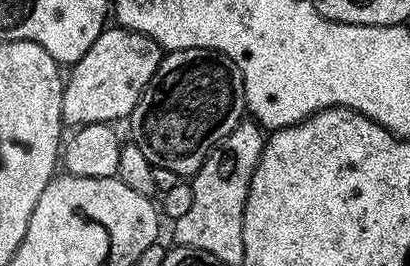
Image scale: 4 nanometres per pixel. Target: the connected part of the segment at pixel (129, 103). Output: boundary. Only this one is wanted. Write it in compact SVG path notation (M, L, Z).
M123 28L105 29L104 35L82 56L82 60L71 67L64 83L64 97L60 100L60 112L63 125L76 126L102 126L116 124L119 118L131 119L136 112L136 106L140 102L140 96L144 93L145 86L154 76L154 72L160 66L162 57L161 47L157 46L151 38L137 36Z

